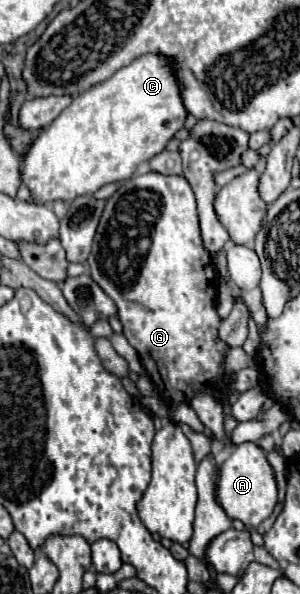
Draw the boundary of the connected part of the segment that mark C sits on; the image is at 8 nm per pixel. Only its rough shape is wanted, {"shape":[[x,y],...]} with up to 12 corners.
{"shape":[[170,60],[78,94],[24,152],[30,202],[130,178],[186,118]]}

